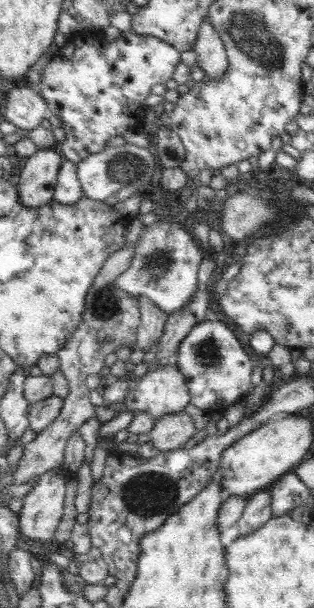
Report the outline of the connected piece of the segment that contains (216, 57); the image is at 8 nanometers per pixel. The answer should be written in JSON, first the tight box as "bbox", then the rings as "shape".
{"bbox":[193,18,230,79],"shape":[[[207,18],[203,23],[193,50],[197,57],[195,65],[204,70],[205,76],[222,79],[226,75],[230,59],[225,49],[225,42],[210,19]]]}

